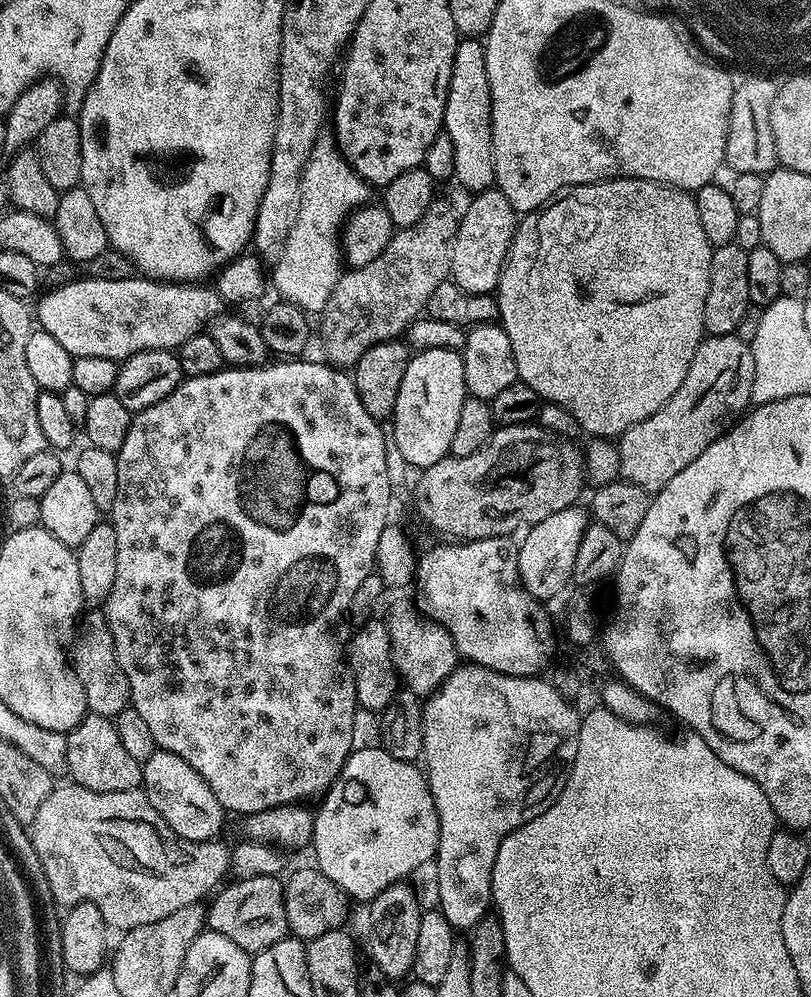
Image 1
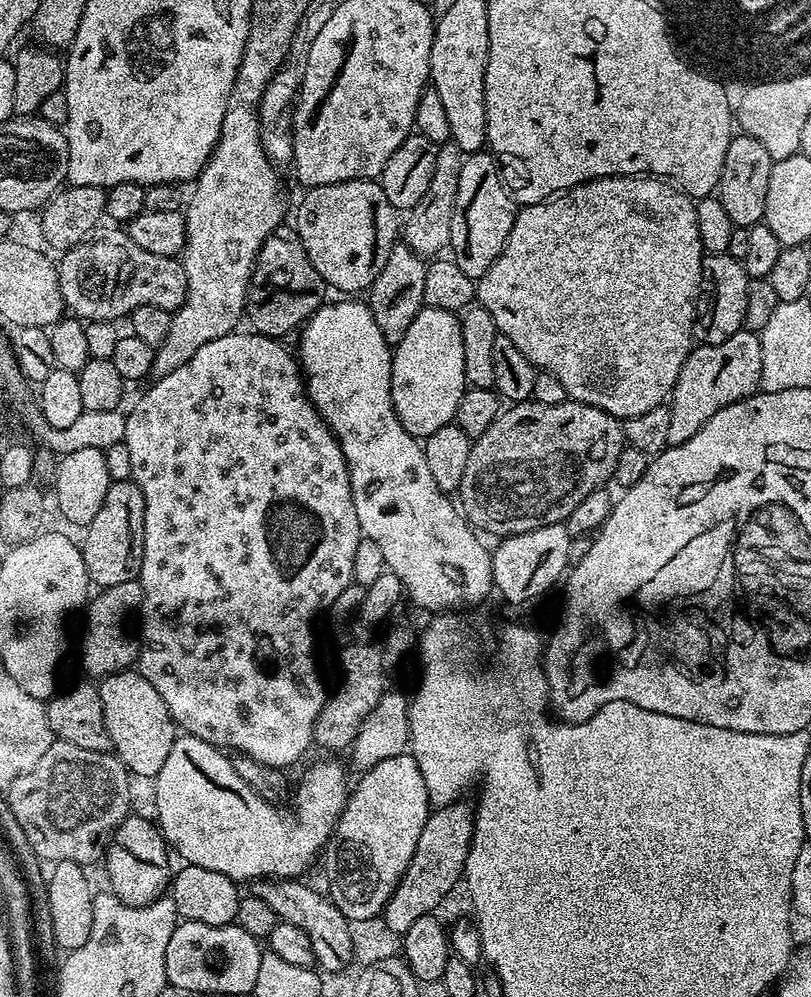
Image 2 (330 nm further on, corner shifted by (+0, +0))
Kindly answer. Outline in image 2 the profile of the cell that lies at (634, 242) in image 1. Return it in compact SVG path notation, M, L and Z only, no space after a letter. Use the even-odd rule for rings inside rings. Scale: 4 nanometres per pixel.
M647 174L638 176L599 176L596 180L587 180L584 184L576 184L573 188L565 188L563 192L558 192L555 196L549 196L539 200L537 204L525 204L517 211L516 221L506 238L504 249L500 252L500 256L489 266L486 274L479 277L476 286L476 300L478 301L479 307L485 308L490 314L490 318L494 318L494 326L499 335L510 338L510 342L514 342L514 346L518 346L518 350L522 350L522 354L526 354L526 358L536 369L546 374L554 374L554 378L558 378L558 382L562 382L562 386L566 389L569 400L577 400L583 404L594 406L598 410L602 410L606 414L610 414L616 417L617 420L623 422L634 418L638 414L646 414L646 410L654 410L655 408L661 407L672 395L672 388L678 382L678 374L686 362L688 353L694 347L694 337L692 334L694 317L692 315L696 312L696 291L699 290L700 284L702 288L705 255L702 242L698 238L698 214L696 213L696 205L693 197L689 196L687 192L677 188L675 184L663 178L657 178Z

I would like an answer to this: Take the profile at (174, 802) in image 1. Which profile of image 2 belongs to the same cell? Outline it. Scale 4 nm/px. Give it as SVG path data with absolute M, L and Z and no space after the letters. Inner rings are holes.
M177 735L170 755L162 762L162 770L154 778L156 784L156 816L158 827L164 833L171 851L181 856L184 864L202 866L206 870L218 870L237 882L255 881L267 874L272 878L300 878L313 867L312 859L325 851L336 831L336 823L350 795L350 780L339 764L339 759L328 758L316 764L304 776L300 789L295 789L296 817L280 816L275 803L263 800L234 770L231 759L217 748L197 736Z

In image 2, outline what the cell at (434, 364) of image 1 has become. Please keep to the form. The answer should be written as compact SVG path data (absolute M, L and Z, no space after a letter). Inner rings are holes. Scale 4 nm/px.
M423 307L410 322L410 330L392 354L392 405L397 418L411 436L434 434L438 426L453 423L458 402L466 391L462 330L455 312Z

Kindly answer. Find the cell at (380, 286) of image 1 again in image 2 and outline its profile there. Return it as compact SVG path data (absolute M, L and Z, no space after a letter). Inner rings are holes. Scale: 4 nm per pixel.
M454 143L441 144L437 147L434 158L434 175L430 177L430 187L426 194L407 213L408 221L402 224L402 240L417 256L436 258L450 245L450 222L454 218L454 202L458 194L458 174L464 165L466 153Z

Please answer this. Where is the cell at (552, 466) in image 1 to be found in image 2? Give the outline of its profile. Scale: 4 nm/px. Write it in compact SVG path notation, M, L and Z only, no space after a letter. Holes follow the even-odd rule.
M533 399L513 403L501 411L500 415L496 417L496 421L481 436L473 439L470 458L466 461L466 470L462 473L462 482L458 493L458 507L464 519L472 525L473 529L479 530L481 533L489 532L490 535L496 536L495 538L526 534L530 530L538 530L542 526L550 526L551 524L564 524L573 512L574 506L578 506L578 502L582 502L582 498L586 498L586 494L590 494L596 488L605 487L613 479L615 463L618 462L618 456L625 445L626 441L621 421L589 404L569 399L562 401L558 406L546 406Z

